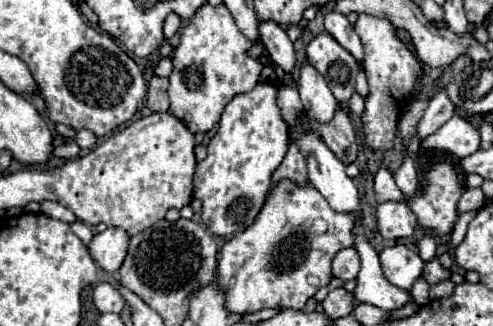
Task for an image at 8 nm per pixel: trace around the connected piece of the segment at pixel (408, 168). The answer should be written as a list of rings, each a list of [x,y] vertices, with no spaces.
[[[408,155],[404,157],[404,163],[396,171],[394,179],[396,179],[398,189],[404,193],[404,199],[410,201],[414,197],[416,189],[418,189],[418,173],[416,173],[416,167],[414,167],[414,163],[412,163],[412,159]]]

